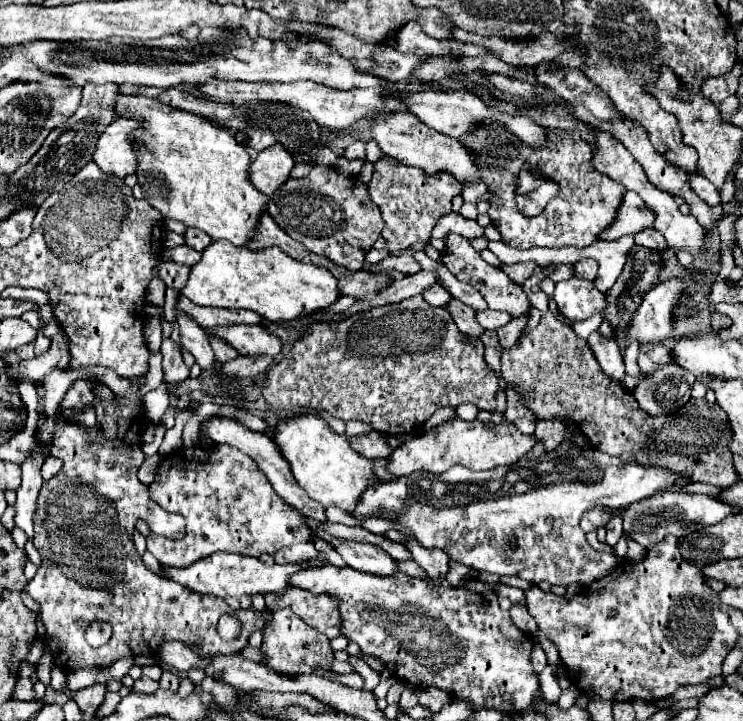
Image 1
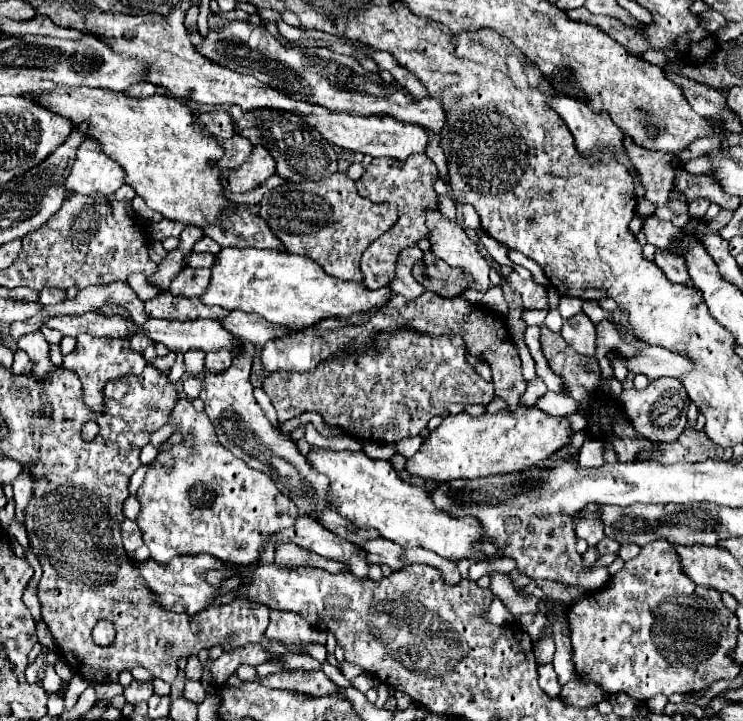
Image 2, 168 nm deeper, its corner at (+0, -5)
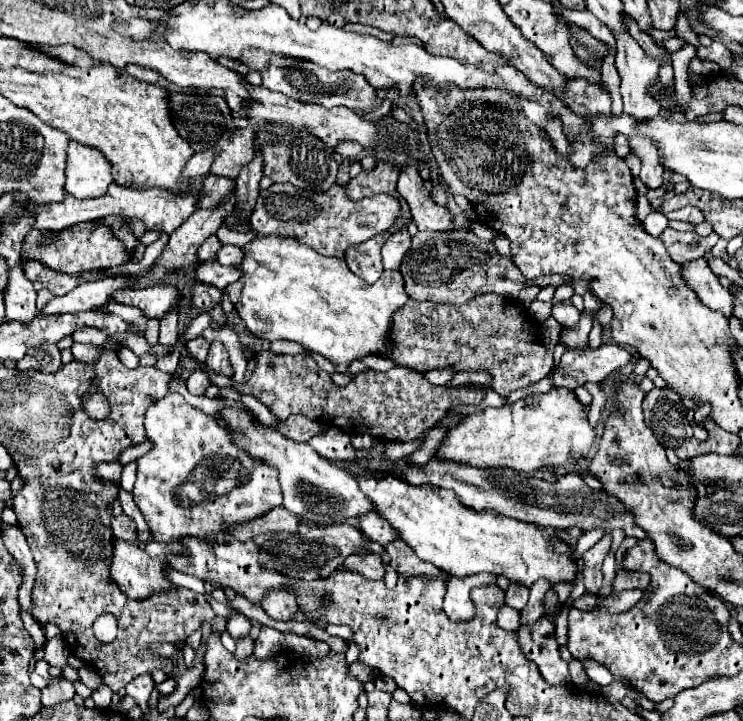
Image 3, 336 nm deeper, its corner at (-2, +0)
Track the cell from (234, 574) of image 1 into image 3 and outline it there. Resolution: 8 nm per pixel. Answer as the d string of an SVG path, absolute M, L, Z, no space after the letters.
M112 538L112 564L110 564L110 578L120 586L120 590L128 598L148 598L154 590L170 590L174 584L164 576L166 568L166 554L162 552L160 544L142 544L138 540L122 540Z

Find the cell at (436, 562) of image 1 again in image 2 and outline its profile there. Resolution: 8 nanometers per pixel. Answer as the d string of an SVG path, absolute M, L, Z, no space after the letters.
M374 539L374 541L368 541L368 543L362 543L362 547L366 549L368 553L368 561L370 563L378 563L378 565L388 565L392 567L394 571L396 569L402 569L406 563L402 559L404 555L404 549L394 545L394 543L388 543L388 539Z

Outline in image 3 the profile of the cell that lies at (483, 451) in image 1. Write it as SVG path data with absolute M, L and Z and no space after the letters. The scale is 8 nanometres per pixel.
M550 388L546 394L528 396L514 404L500 408L486 408L468 416L460 426L450 428L438 458L472 464L478 468L512 468L518 472L532 472L542 466L560 466L568 458L588 456L596 438L588 424L584 406L578 402L574 390Z

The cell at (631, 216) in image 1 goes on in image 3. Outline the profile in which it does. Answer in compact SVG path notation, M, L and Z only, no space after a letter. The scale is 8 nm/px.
M666 228L662 232L662 242L676 264L686 264L710 252L710 248L718 242L718 236L712 232L710 236L702 238L696 232L676 232L672 228Z

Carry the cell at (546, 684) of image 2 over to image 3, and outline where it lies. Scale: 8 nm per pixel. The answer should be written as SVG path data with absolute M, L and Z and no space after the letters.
M544 615L533 624L518 629L519 644L548 684L570 684L568 664L562 660L555 638L555 625Z

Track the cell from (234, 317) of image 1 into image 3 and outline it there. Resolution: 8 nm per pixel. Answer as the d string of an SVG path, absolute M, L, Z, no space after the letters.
M156 284L144 290L120 290L120 294L112 296L112 302L138 306L140 310L144 310L144 314L148 314L148 318L160 318L172 306L178 306L180 292L174 286Z

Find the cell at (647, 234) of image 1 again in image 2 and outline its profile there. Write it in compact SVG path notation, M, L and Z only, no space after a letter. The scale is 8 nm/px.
M656 251L654 255L654 261L656 265L666 273L666 277L674 283L686 283L690 277L688 277L688 271L686 271L686 265L680 257L672 255L670 251Z

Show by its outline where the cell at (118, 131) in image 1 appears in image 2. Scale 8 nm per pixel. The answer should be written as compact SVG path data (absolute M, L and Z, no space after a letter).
M86 139L76 153L72 173L68 175L66 189L82 195L100 191L102 195L112 195L124 185L124 171L110 159L96 139Z

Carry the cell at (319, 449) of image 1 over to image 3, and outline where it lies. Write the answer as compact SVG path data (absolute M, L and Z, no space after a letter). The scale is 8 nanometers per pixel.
M352 466L352 474L358 478L362 492L374 502L376 512L400 530L400 536L416 550L418 558L432 562L444 572L458 578L488 572L526 588L540 578L548 580L550 586L560 582L574 584L578 576L578 560L574 558L572 546L562 542L550 528L504 518L494 510L476 512L460 504L452 490L412 486L392 474L374 478L372 470L362 466Z

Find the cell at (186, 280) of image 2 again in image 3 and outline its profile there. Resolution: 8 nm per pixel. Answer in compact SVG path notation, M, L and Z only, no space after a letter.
M204 262L196 268L196 280L224 290L232 282L240 280L240 270L238 266L222 266L218 262Z

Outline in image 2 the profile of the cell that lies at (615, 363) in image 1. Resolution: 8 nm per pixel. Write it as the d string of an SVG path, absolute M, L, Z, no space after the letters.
M578 313L572 319L564 321L562 337L580 355L596 357L596 327L586 313Z

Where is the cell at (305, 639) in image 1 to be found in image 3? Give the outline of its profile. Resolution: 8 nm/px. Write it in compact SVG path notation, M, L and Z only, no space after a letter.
M282 586L282 590L272 590L272 594L268 594L260 606L274 620L292 620L298 612L296 594L292 594L288 586Z

